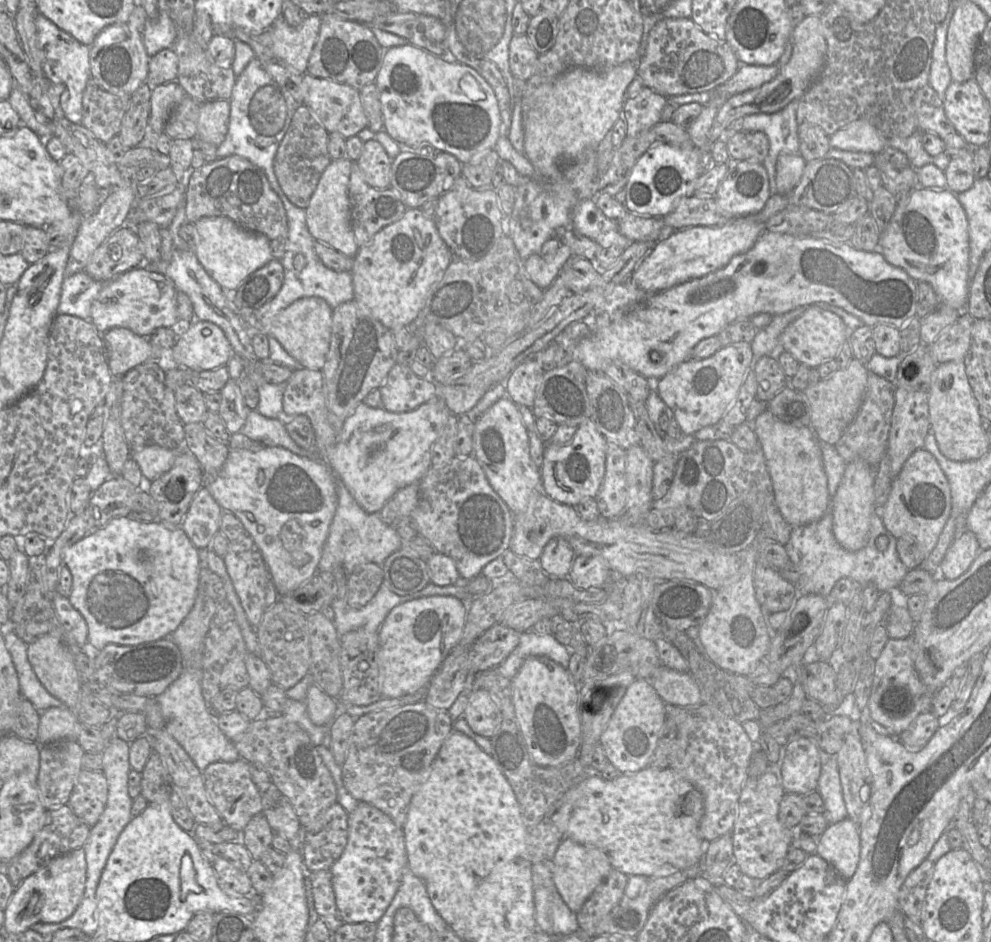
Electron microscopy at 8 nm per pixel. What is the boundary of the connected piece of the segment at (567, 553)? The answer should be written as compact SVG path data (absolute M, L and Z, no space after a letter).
M561 536L553 537L544 547L539 562L550 578L568 578L575 553Z

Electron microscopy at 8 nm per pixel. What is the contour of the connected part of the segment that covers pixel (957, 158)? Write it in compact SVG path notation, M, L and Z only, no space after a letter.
M974 149L951 157L944 171L946 187L954 194L969 190L974 181Z

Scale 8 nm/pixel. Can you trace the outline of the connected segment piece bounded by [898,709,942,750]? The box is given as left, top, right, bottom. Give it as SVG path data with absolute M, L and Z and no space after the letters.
M933 711L920 714L898 737L911 750L922 749L942 725L942 720Z

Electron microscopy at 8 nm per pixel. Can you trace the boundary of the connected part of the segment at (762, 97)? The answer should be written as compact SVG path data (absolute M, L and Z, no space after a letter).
M807 15L791 33L792 55L786 65L780 67L777 76L758 88L729 97L716 114L710 130L712 142L723 138L730 122L738 117L753 113L774 113L794 99L799 99L819 75L826 56L827 45L822 34L820 15Z

